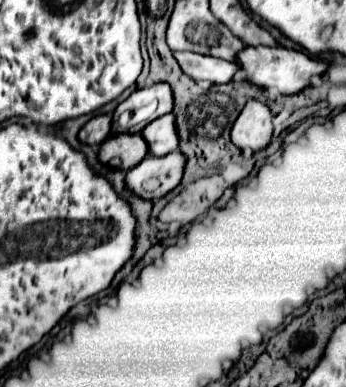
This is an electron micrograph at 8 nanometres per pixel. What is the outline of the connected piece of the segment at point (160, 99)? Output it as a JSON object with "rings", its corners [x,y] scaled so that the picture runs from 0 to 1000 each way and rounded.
{"rings":[[[445,217],[434,227],[410,227],[410,233],[393,233],[376,243],[376,264],[382,269],[445,269],[445,289],[428,310],[405,315],[387,326],[387,336],[376,336],[376,346],[393,346],[410,336],[410,326],[434,320],[439,310],[474,300],[474,295],[491,295],[497,289],[497,233],[486,217]]]}

